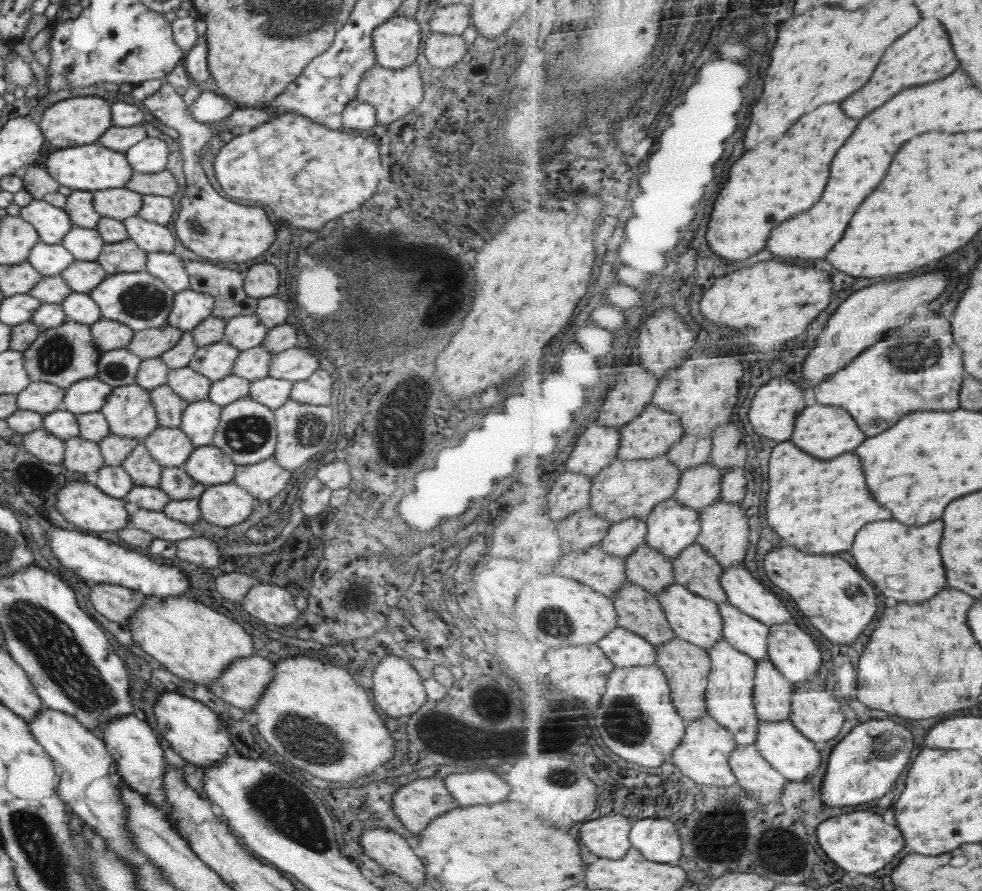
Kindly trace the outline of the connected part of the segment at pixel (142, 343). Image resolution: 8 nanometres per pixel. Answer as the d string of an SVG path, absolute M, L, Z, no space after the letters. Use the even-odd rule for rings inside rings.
M168 324L159 328L139 331L134 334L125 350L142 359L161 357L166 350L171 350L182 338L184 332Z

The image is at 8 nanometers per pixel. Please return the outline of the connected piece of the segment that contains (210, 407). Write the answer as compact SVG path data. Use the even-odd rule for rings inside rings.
M209 399L192 402L184 409L179 429L189 436L195 447L212 445L222 409Z

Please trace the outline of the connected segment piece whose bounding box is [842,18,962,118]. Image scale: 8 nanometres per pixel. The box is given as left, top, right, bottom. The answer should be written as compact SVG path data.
M938 18L922 20L922 24L918 24L918 28L914 28L914 32L910 32L910 36L904 36L902 40L898 40L898 44L894 44L894 48L890 48L890 52L886 52L886 60L882 60L882 64L878 66L874 80L866 88L862 88L862 92L856 92L854 96L850 96L850 100L844 100L842 106L846 108L846 112L850 112L850 116L864 118L864 116L872 114L874 110L878 110L880 106L884 106L888 100L892 100L904 88L944 80L946 76L953 75L958 68L962 68L962 64L954 52L954 44L952 44L950 34L944 28L944 24Z

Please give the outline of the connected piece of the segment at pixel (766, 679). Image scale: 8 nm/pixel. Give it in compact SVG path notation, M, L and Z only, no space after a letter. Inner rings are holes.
M770 656L759 662L756 681L754 698L761 720L791 720L796 684L776 666Z

